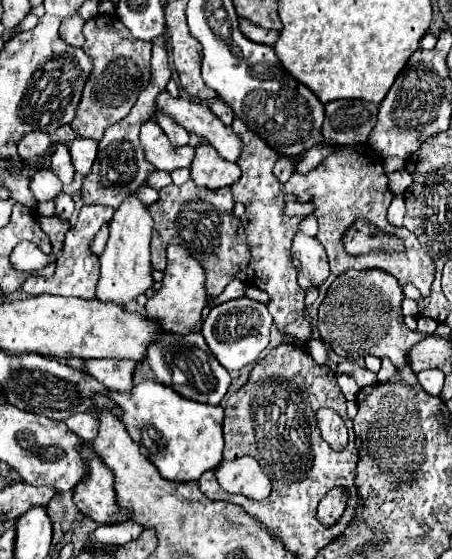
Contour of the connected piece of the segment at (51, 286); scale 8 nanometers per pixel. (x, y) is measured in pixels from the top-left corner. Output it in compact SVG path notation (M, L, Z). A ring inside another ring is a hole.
M83 205L77 217L75 227L71 227L65 235L65 243L63 243L63 251L61 257L57 259L57 267L55 267L55 275L53 277L29 277L23 283L23 291L27 295L41 295L41 293L49 293L49 295L63 295L63 297L79 297L79 299L93 299L95 297L95 285L99 279L99 257L91 251L91 241L95 237L95 233L99 231L99 227L103 223L107 223L111 219L111 215L115 213L113 207L101 207L101 205Z

